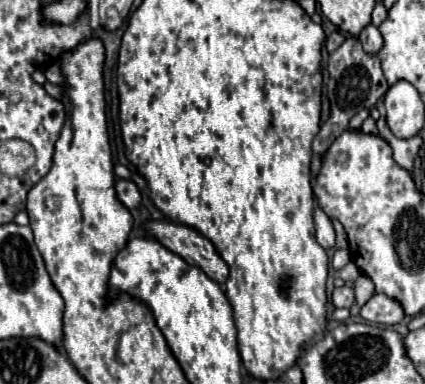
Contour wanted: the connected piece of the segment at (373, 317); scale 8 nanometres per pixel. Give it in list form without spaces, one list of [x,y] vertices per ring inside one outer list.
[[[373,295],[359,311],[359,315],[369,321],[369,323],[377,323],[377,325],[397,325],[403,321],[403,309],[397,301],[385,297],[385,295]]]

